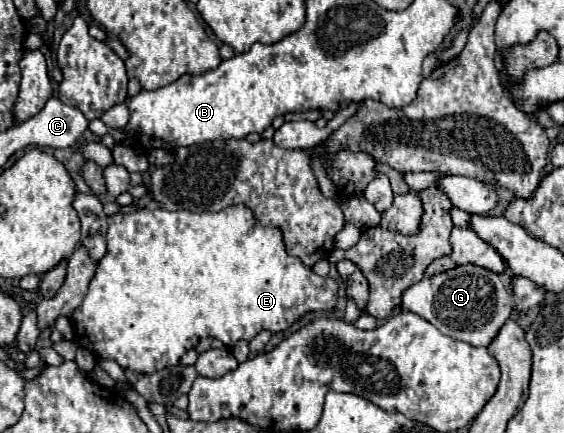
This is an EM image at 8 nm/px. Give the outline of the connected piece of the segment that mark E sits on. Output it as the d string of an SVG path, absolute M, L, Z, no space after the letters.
M244 205L218 213L140 209L130 215L108 217L108 253L98 261L84 305L70 315L76 343L94 357L114 359L122 369L154 373L178 365L180 357L202 337L216 337L228 349L236 341L252 341L262 329L286 331L308 311L328 311L336 305L338 283L306 269L300 259L284 251L278 229L260 227Z

